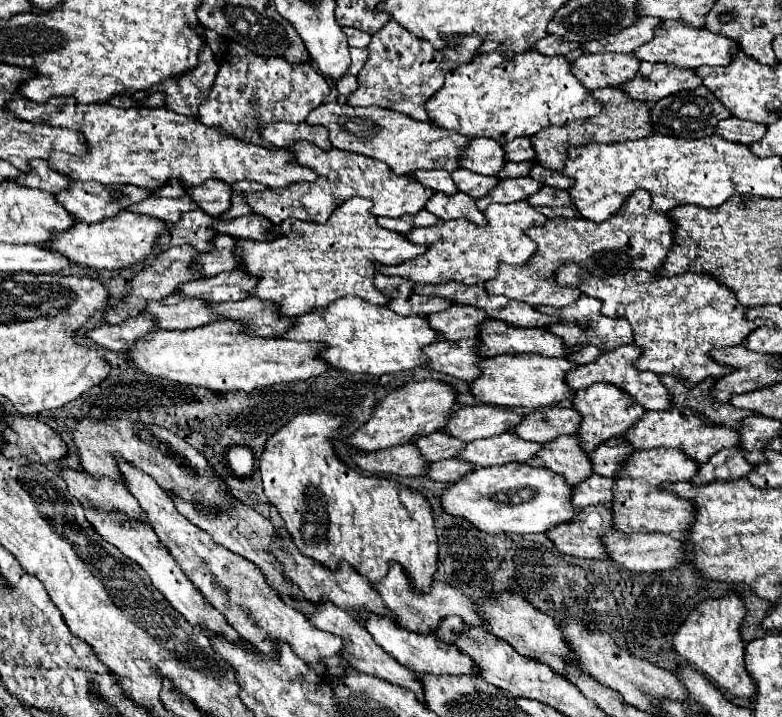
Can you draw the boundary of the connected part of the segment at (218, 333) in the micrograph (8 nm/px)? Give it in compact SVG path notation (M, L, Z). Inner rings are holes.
M213 321L209 325L197 327L197 329L187 329L187 331L155 331L149 337L141 339L139 345L135 345L129 351L129 359L137 365L137 369L151 373L155 377L163 377L175 383L183 385L197 385L205 387L211 391L253 391L277 383L291 383L299 379L309 379L317 377L331 367L327 361L321 357L325 351L325 343L315 343L315 341L291 341L283 337L259 337L259 335L249 335L249 325L241 321Z

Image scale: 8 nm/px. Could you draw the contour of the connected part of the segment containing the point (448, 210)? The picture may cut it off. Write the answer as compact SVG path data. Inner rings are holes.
M435 193L435 197L431 197L425 205L427 211L431 211L433 215L437 215L439 219L459 219L461 215L467 217L469 221L483 225L487 219L483 215L483 211L477 209L475 199L469 197L467 193L455 193L455 195L445 195L445 193Z

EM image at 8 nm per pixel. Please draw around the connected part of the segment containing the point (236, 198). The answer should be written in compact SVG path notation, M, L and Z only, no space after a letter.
M235 183L235 185L233 185L233 205L231 205L231 209L221 217L221 221L233 221L233 219L237 219L237 217L243 217L243 215L251 213L251 209L247 207L247 201L245 201L245 197L243 197L243 193L241 193L241 187L245 187L245 185L241 185L241 183Z

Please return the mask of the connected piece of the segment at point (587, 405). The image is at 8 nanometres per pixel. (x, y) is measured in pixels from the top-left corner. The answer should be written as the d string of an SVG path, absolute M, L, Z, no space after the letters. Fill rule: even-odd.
M597 383L597 385L591 385L589 389L577 391L573 397L573 407L577 407L577 411L583 417L579 437L581 437L581 445L585 445L589 453L597 449L601 443L609 441L611 437L625 435L645 415L643 405L639 405L629 393L625 393L617 385L609 385L609 383Z

